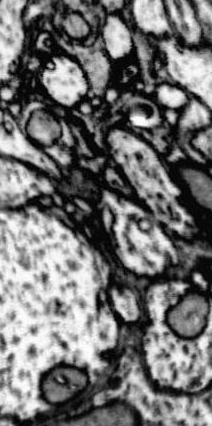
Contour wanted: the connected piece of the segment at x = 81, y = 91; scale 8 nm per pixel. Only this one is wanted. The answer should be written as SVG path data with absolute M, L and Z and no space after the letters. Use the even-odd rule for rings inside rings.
M63 53L49 57L41 71L41 85L47 95L61 107L79 105L89 91L85 73L79 63Z

